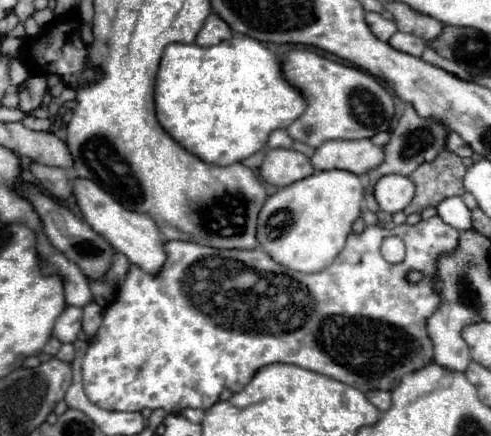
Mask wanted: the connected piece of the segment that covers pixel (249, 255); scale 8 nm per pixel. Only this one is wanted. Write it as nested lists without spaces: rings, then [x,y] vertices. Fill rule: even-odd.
[[[439,216],[421,220],[415,226],[395,226],[393,230],[385,230],[385,228],[377,228],[377,226],[365,226],[365,230],[361,234],[349,234],[345,248],[339,252],[339,256],[333,260],[331,266],[327,266],[325,270],[317,272],[317,274],[301,274],[295,272],[291,268],[285,268],[277,262],[273,262],[261,248],[255,250],[219,250],[219,248],[211,248],[211,246],[201,246],[195,242],[165,242],[165,250],[167,250],[167,262],[163,266],[163,270],[157,276],[149,276],[143,270],[139,270],[137,266],[131,266],[123,288],[119,290],[117,298],[113,304],[109,304],[105,308],[105,316],[103,316],[103,324],[97,330],[97,342],[91,344],[85,352],[83,358],[83,388],[87,392],[87,398],[97,404],[99,408],[105,410],[143,410],[143,408],[163,408],[167,412],[173,410],[185,410],[185,408],[203,408],[207,410],[209,406],[213,406],[219,398],[219,394],[223,390],[231,390],[241,392],[249,380],[255,376],[255,372],[267,364],[275,364],[275,362],[285,362],[285,364],[295,364],[301,366],[305,370],[313,370],[325,376],[331,376],[339,382],[345,382],[349,386],[357,386],[357,388],[367,388],[367,390],[393,390],[399,386],[399,380],[403,374],[407,372],[417,372],[419,368],[425,368],[427,364],[433,362],[433,352],[431,352],[431,338],[427,334],[427,320],[429,316],[437,310],[439,306],[439,292],[435,290],[435,274],[437,274],[437,260],[441,254],[449,254],[455,252],[455,248],[459,248],[459,230],[451,228],[449,224],[445,224]],[[387,236],[399,236],[405,242],[407,248],[407,256],[401,264],[389,264],[385,262],[385,258],[379,252],[381,240]],[[409,270],[421,270],[423,280],[417,284],[409,284],[405,280]]]

